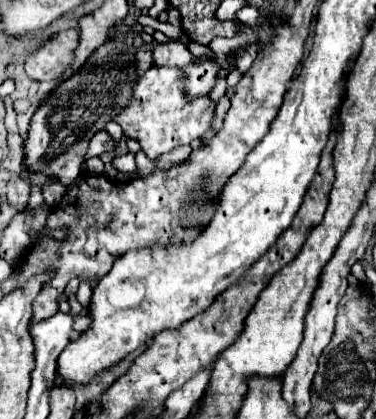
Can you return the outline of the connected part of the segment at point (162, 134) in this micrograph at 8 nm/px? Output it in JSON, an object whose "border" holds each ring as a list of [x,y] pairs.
{"border":[[[150,67],[134,87],[132,103],[114,119],[122,127],[124,136],[137,140],[150,159],[158,159],[176,147],[190,145],[194,139],[212,129],[216,103],[208,95],[188,97],[184,83],[186,75],[182,69]]]}

